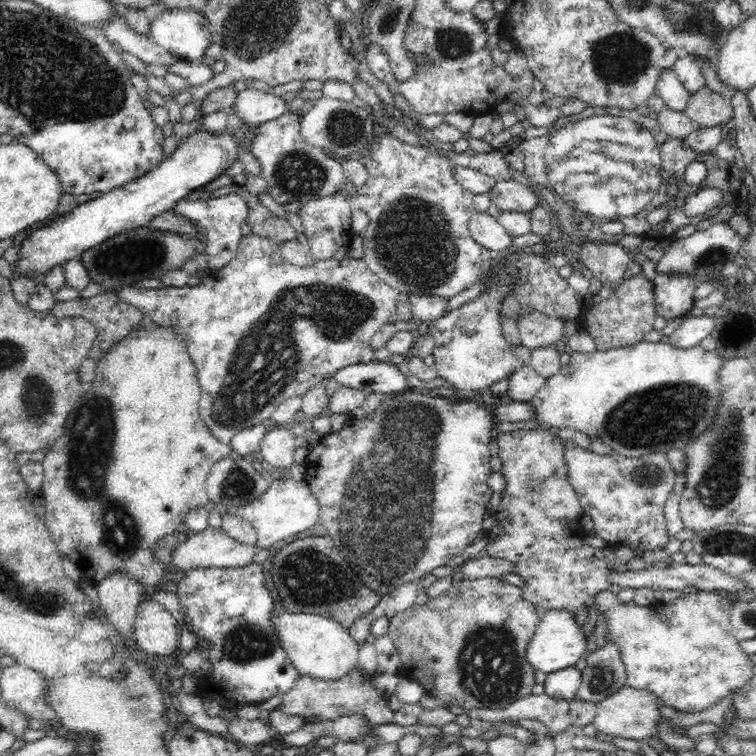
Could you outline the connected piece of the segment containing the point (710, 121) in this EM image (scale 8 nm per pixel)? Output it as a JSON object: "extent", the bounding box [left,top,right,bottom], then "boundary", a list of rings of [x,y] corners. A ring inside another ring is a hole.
{"extent":[685,89,733,129],"boundary":[[[708,89],[691,94],[685,114],[697,129],[722,127],[733,118],[730,99]]]}

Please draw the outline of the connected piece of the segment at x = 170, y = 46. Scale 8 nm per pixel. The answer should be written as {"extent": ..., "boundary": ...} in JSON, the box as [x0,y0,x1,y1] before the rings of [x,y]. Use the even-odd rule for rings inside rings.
{"extent":[150,8,212,63],"boundary":[[[172,8],[159,11],[151,22],[150,38],[181,60],[198,63],[212,40],[209,20],[200,11]]]}

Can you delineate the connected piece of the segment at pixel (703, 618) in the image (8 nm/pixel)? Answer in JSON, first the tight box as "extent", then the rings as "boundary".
{"extent":[594,590,754,712],"boundary":[[[610,590],[594,598],[598,612],[606,619],[605,640],[616,642],[626,668],[625,685],[655,694],[663,704],[682,712],[698,712],[718,704],[732,692],[738,692],[754,678],[752,662],[741,648],[738,639],[729,633],[729,619],[733,598],[718,592],[699,591],[683,595],[671,603],[656,603],[651,607],[639,606],[633,601],[620,604]]]}

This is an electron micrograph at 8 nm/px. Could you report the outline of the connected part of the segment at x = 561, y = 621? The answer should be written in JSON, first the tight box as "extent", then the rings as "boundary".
{"extent":[526,611,587,674],"boundary":[[[566,611],[546,612],[536,628],[536,632],[528,650],[526,650],[526,661],[532,666],[532,669],[540,670],[546,674],[557,672],[558,670],[574,666],[586,652],[587,640],[582,633],[582,627],[576,623],[576,618],[572,613]]]}

